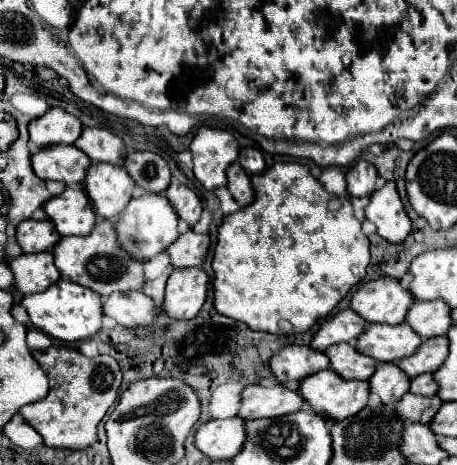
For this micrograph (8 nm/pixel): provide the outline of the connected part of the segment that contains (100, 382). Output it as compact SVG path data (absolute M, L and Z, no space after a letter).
M49 347L47 351L33 351L41 369L47 373L51 389L49 395L37 403L21 407L21 415L43 437L47 447L85 449L97 441L97 425L107 409L115 403L121 385L121 369L111 355L85 357L73 347Z

